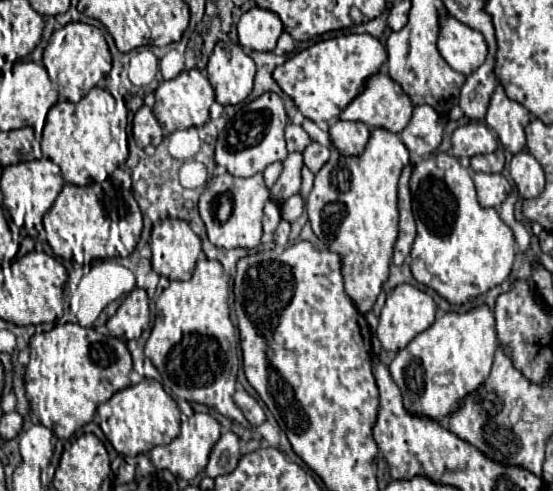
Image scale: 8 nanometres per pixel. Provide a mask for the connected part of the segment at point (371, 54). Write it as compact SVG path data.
M343 34L327 40L319 40L313 46L293 54L281 66L273 70L273 80L295 102L297 110L313 120L337 118L347 104L357 98L369 76L377 74L387 62L385 44L371 34Z

